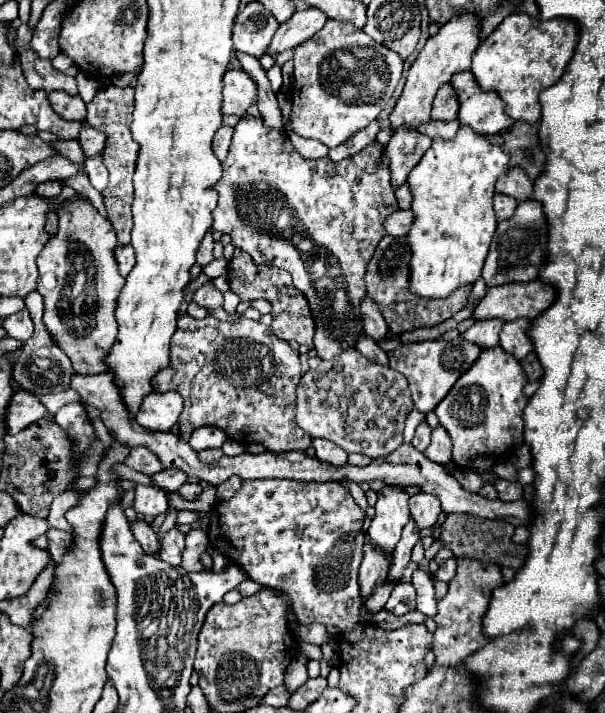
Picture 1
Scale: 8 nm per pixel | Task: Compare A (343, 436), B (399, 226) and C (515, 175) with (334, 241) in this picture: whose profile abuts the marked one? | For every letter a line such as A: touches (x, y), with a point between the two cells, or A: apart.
A: touches (337, 354)
B: touches (386, 219)
C: apart

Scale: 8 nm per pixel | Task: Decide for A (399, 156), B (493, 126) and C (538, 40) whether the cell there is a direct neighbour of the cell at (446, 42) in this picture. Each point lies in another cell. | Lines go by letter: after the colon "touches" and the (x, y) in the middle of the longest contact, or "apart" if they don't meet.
A: touches (404, 124)
B: touches (457, 72)
C: touches (473, 54)

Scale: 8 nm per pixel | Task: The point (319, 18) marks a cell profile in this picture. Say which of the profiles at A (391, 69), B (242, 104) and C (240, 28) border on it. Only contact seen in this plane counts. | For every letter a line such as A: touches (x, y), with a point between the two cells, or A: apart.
A: touches (312, 35)
B: apart
C: touches (272, 38)

